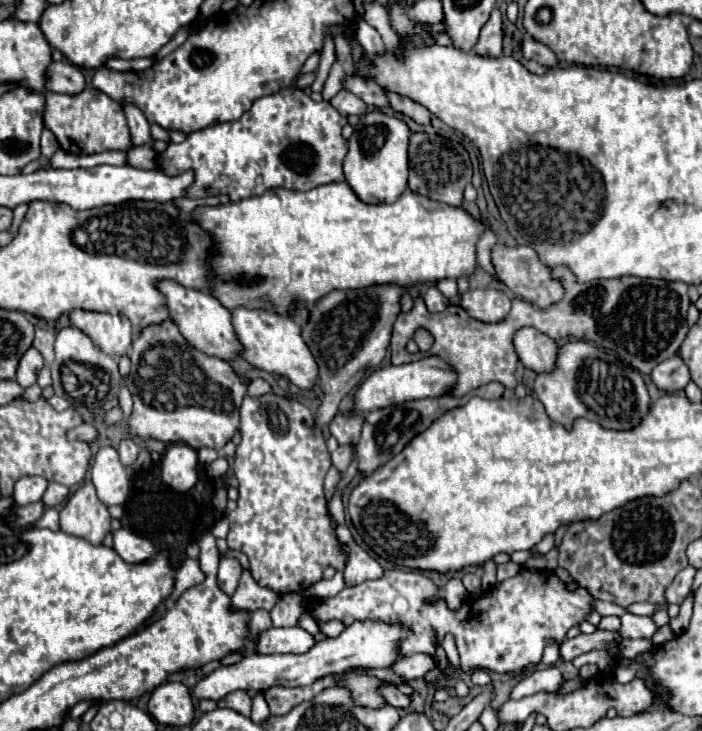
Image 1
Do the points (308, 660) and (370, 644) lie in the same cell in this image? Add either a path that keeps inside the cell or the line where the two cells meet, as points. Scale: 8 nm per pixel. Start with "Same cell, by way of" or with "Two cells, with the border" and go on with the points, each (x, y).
Same cell, by way of (338, 653)

